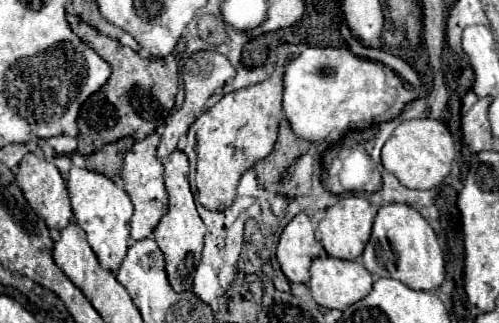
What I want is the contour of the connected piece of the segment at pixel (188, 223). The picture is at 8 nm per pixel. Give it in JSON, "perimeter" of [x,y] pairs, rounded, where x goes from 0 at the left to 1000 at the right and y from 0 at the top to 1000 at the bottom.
{"perimeter":[[[347,467],[331,498],[331,585],[339,604],[339,647],[335,659],[323,672],[319,697],[307,715],[307,740],[315,746],[319,771],[331,789],[335,808],[335,851],[339,851],[339,876],[347,882],[347,895],[355,901],[371,901],[383,895],[387,882],[387,839],[395,827],[395,814],[403,808],[403,777],[407,777],[407,734],[411,734],[411,697],[391,647],[387,628],[387,598],[379,585],[379,505],[375,505],[375,480],[363,467]]]}

